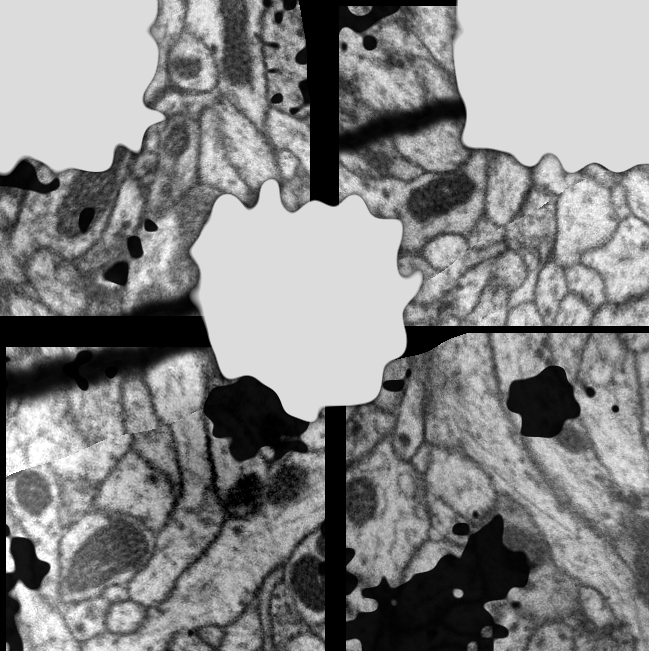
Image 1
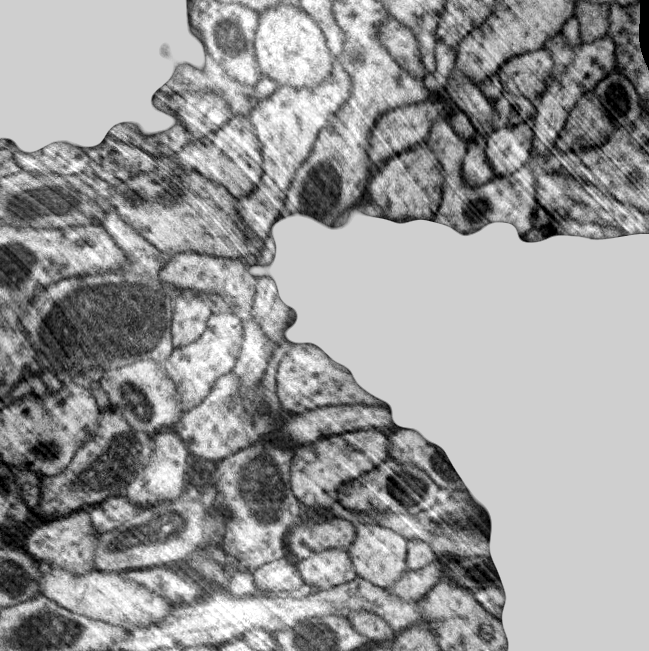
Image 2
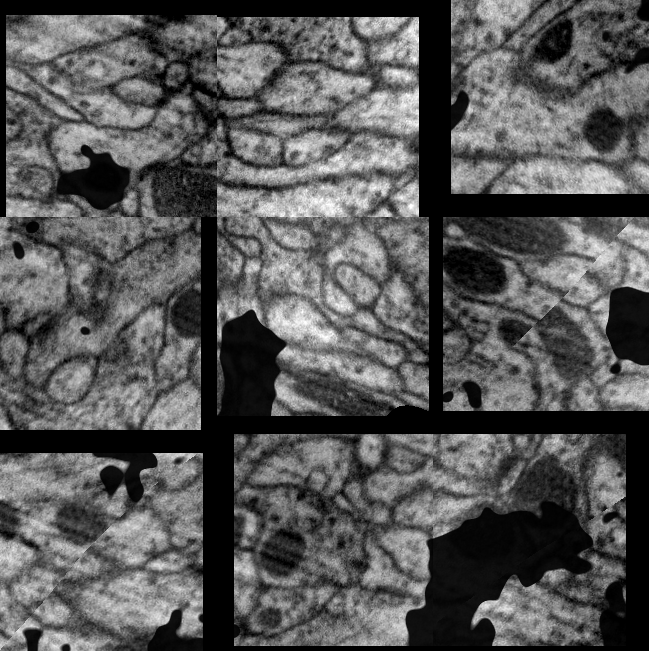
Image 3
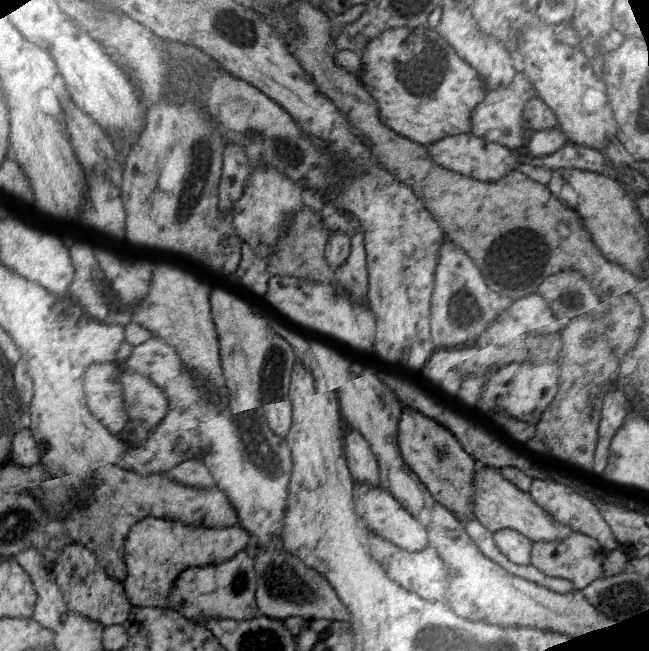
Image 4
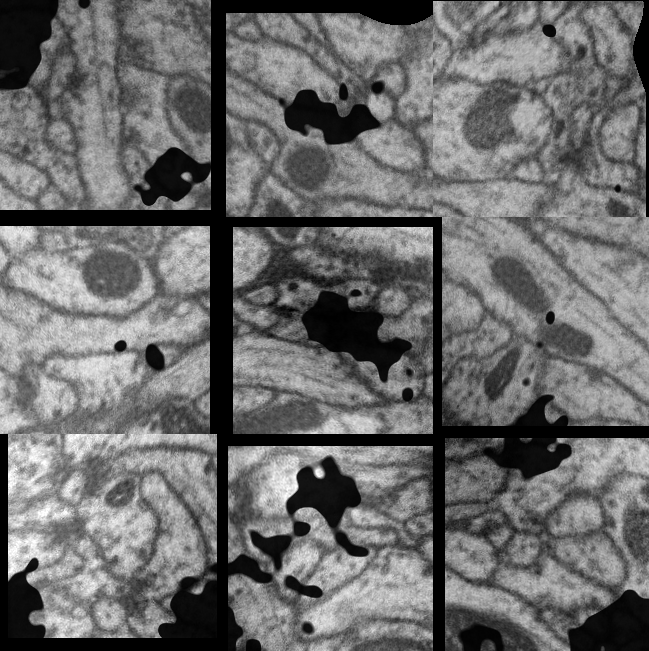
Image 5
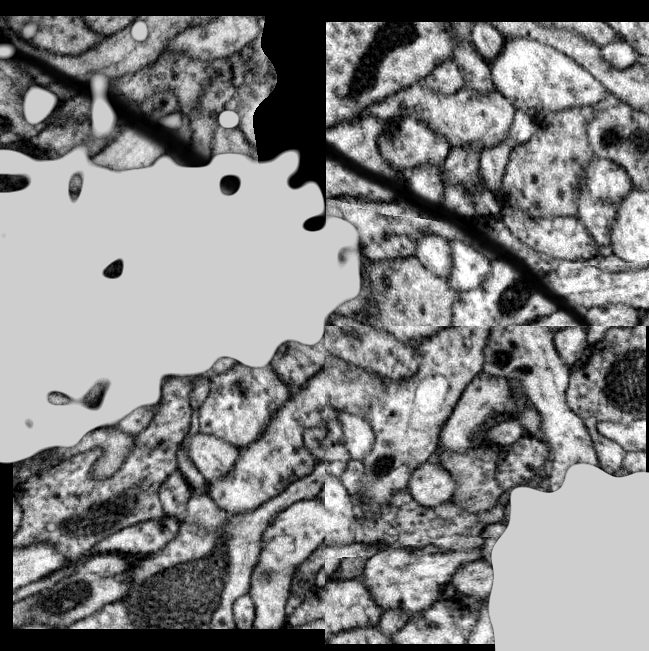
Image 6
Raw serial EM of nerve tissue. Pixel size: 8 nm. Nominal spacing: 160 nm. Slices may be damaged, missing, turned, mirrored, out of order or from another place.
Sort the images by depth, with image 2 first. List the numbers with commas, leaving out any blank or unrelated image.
2, 1, 6, 3, 4, 5

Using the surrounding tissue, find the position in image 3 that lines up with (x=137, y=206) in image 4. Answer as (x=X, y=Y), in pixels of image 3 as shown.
(x=535, y=140)

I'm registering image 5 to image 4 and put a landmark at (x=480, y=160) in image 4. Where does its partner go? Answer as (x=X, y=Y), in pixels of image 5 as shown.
(x=403, y=150)

